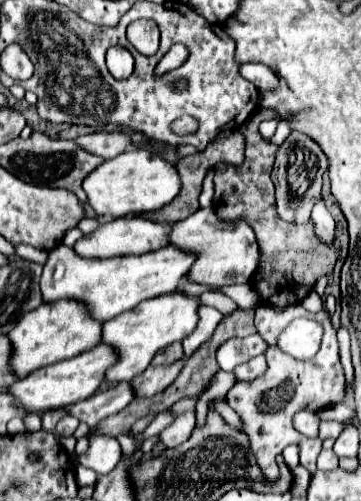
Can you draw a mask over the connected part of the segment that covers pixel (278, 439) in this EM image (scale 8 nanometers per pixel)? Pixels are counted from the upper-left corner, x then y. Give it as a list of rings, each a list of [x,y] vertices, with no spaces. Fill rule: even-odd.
[[[295,305],[295,307],[287,307],[287,311],[283,311],[283,325],[289,325],[291,317],[317,317],[317,321],[323,325],[325,333],[323,333],[323,341],[321,341],[321,349],[319,353],[309,359],[309,361],[297,361],[291,355],[281,353],[275,347],[275,335],[265,335],[269,333],[269,327],[273,331],[273,327],[279,329],[281,325],[281,315],[277,311],[267,311],[267,307],[261,307],[257,313],[265,315],[263,323],[257,321],[259,325],[259,335],[265,337],[269,349],[265,351],[265,359],[267,359],[267,371],[263,375],[259,375],[253,381],[237,381],[225,395],[227,401],[231,401],[231,409],[241,417],[241,431],[249,437],[251,443],[251,451],[257,459],[257,465],[265,477],[267,483],[275,483],[275,479],[279,479],[279,469],[275,463],[275,457],[287,447],[287,445],[297,445],[299,447],[299,455],[301,455],[301,465],[305,469],[309,469],[311,473],[315,471],[315,459],[321,451],[321,441],[313,441],[307,439],[305,435],[301,435],[295,427],[293,427],[293,415],[299,411],[321,411],[329,405],[341,403],[345,399],[345,377],[343,377],[343,369],[339,363],[339,351],[337,351],[337,331],[333,329],[329,317],[325,311],[311,315],[309,311],[305,311],[303,305]]]

